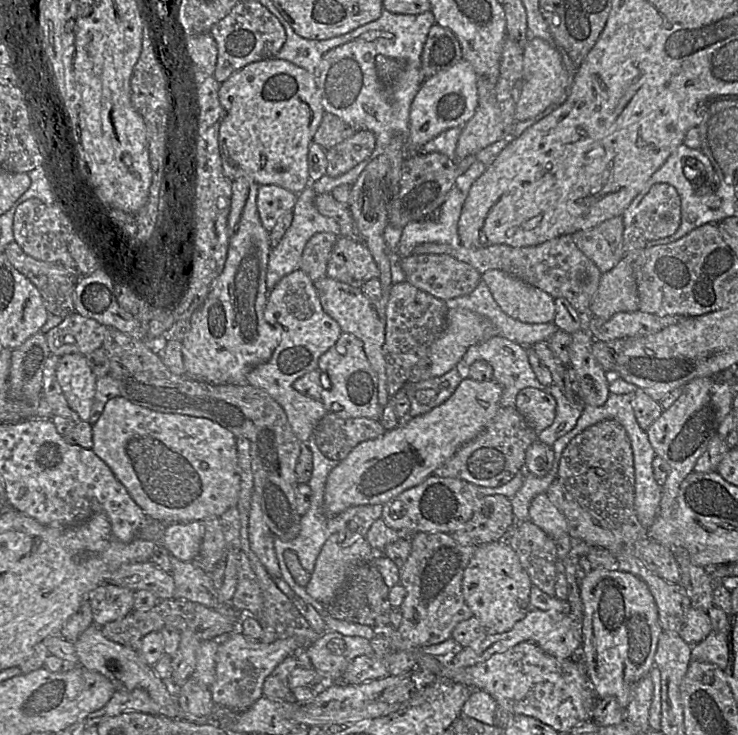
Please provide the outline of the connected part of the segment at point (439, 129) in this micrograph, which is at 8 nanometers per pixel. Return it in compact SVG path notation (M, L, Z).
M462 59L451 68L425 80L410 109L408 134L409 151L417 151L440 133L463 127L475 114L478 107L477 74L471 64Z

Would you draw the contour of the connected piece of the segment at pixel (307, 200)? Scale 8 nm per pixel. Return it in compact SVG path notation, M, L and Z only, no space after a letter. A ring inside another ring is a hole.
M307 187L297 195L297 202L292 210L292 223L278 244L275 247L271 247L266 271L266 288L268 293L274 289L276 284L284 276L300 269L303 250L306 243L312 236L321 232L329 232L337 235L338 237L341 236L338 223L334 219L320 214L315 207L315 196L315 191L310 187Z

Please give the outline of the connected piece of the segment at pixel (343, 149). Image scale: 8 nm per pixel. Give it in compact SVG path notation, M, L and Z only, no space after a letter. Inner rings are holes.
M357 131L351 138L326 151L328 161L326 174L338 177L348 172L374 151L375 135L370 131Z

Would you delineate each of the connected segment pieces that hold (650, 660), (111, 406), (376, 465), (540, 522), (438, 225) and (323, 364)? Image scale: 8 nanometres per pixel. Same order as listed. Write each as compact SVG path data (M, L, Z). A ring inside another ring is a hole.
M596 568L579 580L582 603L581 660L598 699L614 697L622 709L630 701L633 686L649 676L654 667L654 657L661 633L664 631L658 619L658 610L647 585L637 576L624 571Z
M118 396L110 399L98 420L92 425L93 452L101 458L112 470L115 477L124 485L132 499L145 512L147 519L154 519L165 523L182 523L204 521L218 518L231 507L235 507L241 489L240 467L238 465L236 436L218 423L200 417L181 415L177 413L161 413L136 405L127 399Z
M463 378L453 394L429 412L402 421L382 436L361 442L329 473L324 493L324 509L327 516L335 516L351 506L383 505L403 491L422 483L448 461L465 443L481 433L495 417L501 406L502 387L494 379L476 381Z
M545 493L537 495L529 507L529 521L556 540L568 534L567 521Z
M476 159L465 172L461 173L456 178L455 183L452 189L450 190L446 201L440 208L440 216L436 222L411 222L408 223L405 227L403 227L399 243L396 247L396 253L398 253L398 248L400 246L406 248L413 248L416 245L423 243L447 244L453 248L460 247L461 243L458 234L458 222L462 212L462 208L472 184L479 176L483 174L486 168L487 167L482 162Z
M342 332L337 342L319 358L318 366L329 379L329 388L322 392L320 401L329 413L344 418L365 417L380 420L383 407L378 402L377 375L358 338Z

